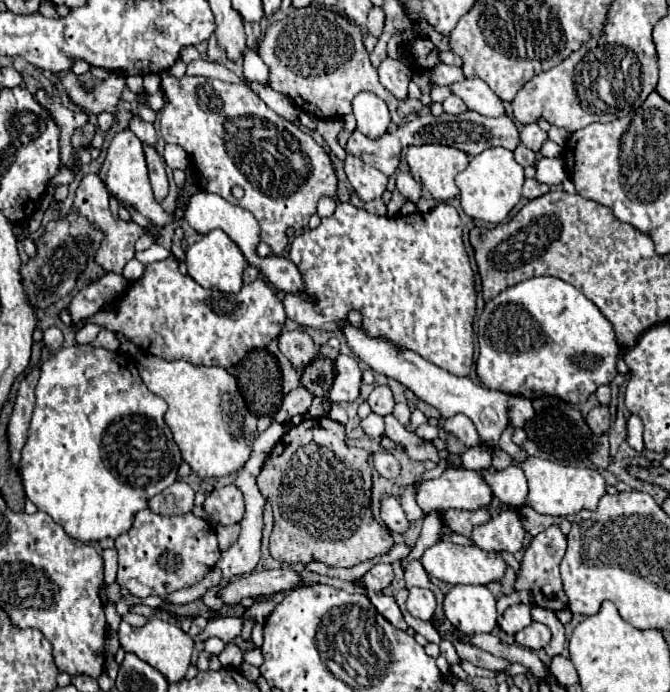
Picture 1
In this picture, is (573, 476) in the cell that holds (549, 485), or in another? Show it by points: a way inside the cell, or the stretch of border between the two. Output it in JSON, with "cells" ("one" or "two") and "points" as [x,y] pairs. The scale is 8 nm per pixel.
{"cells":"one","points":[[566,489]]}

